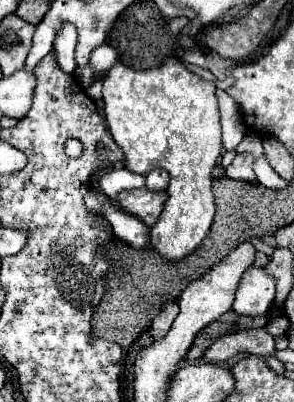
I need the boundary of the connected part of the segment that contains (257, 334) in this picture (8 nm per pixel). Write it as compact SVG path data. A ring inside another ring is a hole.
M249 329L239 333L229 333L215 341L207 351L205 357L213 363L227 361L237 353L255 353L255 355L275 355L273 337L265 329Z

